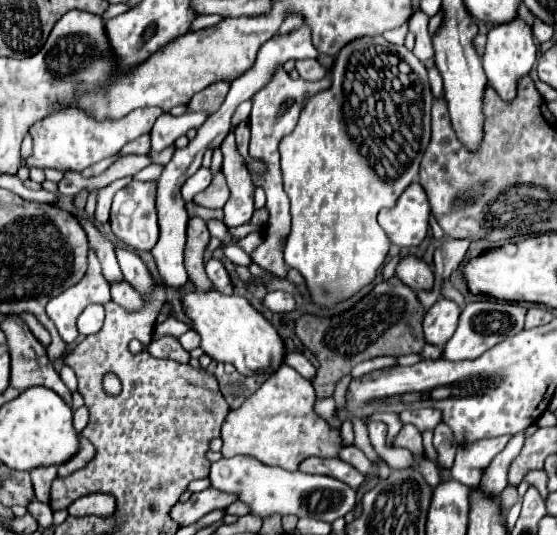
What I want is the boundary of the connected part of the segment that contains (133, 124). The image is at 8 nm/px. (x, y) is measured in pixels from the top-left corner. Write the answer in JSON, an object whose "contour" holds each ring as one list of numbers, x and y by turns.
{"contour":[[65,108,63,112,53,112,51,116,35,122,29,128,33,136,33,154,25,160,27,166,37,168,55,168,55,170,85,170,87,166,115,156,127,142,151,130,153,122,161,116,159,108,139,108,127,114,121,120,103,120,95,122,85,112,77,108]]}

